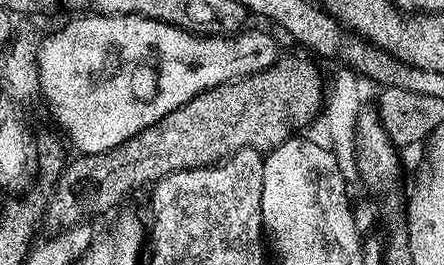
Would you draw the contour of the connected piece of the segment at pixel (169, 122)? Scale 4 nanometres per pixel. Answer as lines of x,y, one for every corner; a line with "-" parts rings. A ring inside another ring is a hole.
277,59
273,67
259,71
253,75
243,75
240,79
209,87
207,91
198,93
186,105
174,109
174,113
166,113
162,121
142,129
130,141
122,141
114,149
106,153
77,154
76,160
69,162
60,175
60,180
50,192
46,203
46,219
53,223
53,228
67,229
75,225
92,221
95,215
104,215
111,207
116,207
135,187
169,175
175,171
185,171
190,167
211,167
234,153
249,147
261,153
273,151
287,139
303,132
321,113
326,98
326,83
320,80
320,71
308,59

